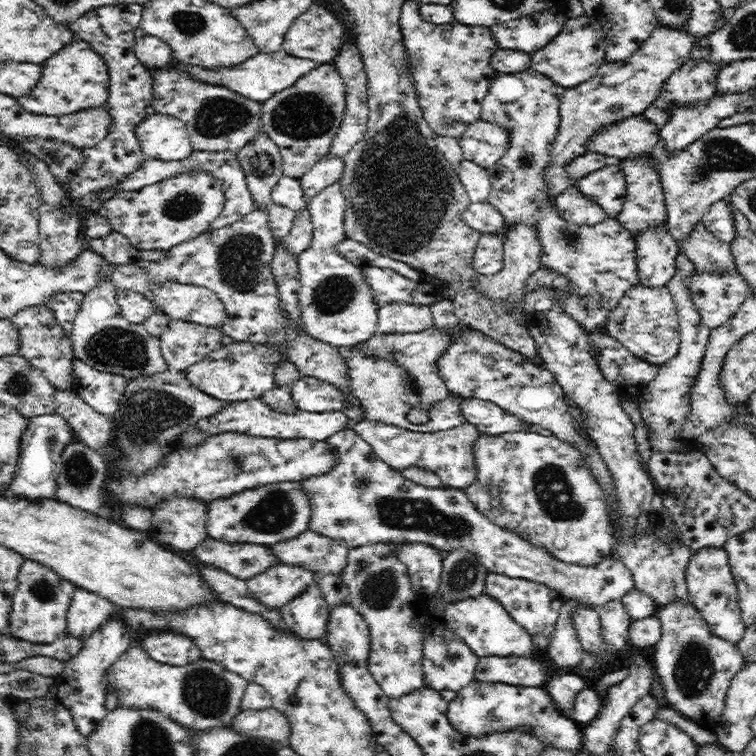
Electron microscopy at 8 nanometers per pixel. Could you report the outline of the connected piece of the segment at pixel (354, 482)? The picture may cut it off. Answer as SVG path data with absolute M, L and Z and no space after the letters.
M346 428L342 430L342 432L332 435L332 438L328 438L328 442L332 444L332 448L334 448L338 455L338 464L336 465L336 468L327 475L320 475L319 477L303 480L304 490L309 492L312 501L313 513L310 528L320 534L324 534L324 536L329 536L330 538L343 541L349 548L354 548L354 546L364 546L364 544L368 544L368 542L396 542L402 545L404 543L426 543L441 549L442 552L445 553L448 550L458 548L458 546L465 546L466 548L471 548L480 557L480 560L487 566L489 572L500 572L502 574L507 574L510 578L525 578L532 582L547 585L548 588L561 593L564 600L573 600L578 604L590 605L591 607L596 608L599 608L610 601L620 601L629 590L635 588L635 580L631 570L620 559L608 557L602 559L600 562L596 562L596 564L586 564L586 566L583 564L564 562L563 560L556 558L555 554L548 552L545 548L536 546L526 538L518 536L516 532L510 529L505 529L504 527L498 526L496 523L492 522L487 516L484 516L484 514L478 510L478 507L468 498L466 491L451 487L428 487L408 480L408 478L404 476L403 469L390 466L387 462L384 462L384 460L382 460L374 452L373 446L368 444L368 442L364 439L358 437L352 429Z

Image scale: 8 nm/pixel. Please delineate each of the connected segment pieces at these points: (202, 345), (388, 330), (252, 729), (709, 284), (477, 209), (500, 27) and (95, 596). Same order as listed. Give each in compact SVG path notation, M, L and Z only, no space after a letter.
M171 319L169 327L159 337L161 355L164 357L167 368L186 371L189 366L201 361L213 350L219 350L219 333L213 327L197 322L186 322Z
M388 305L377 310L377 334L410 334L433 324L428 305Z
M274 706L241 711L233 719L231 726L242 734L268 738L284 745L289 745L292 730L288 716Z
M737 271L717 277L706 273L694 274L690 288L703 324L711 329L730 320L750 296L748 285Z
M473 200L468 212L464 214L464 221L470 229L480 234L505 237L510 229L510 225L504 221L500 211L494 207L494 204L487 201Z
M540 10L491 26L491 29L502 48L533 53L548 44L568 19L566 14Z
M75 586L67 610L67 630L74 636L85 639L114 609L115 605L98 593Z

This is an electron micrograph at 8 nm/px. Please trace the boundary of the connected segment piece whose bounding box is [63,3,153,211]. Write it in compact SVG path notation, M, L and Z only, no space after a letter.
M138 3L108 4L82 12L78 18L72 18L72 22L68 22L67 26L75 36L94 49L108 67L109 94L106 103L113 116L113 125L107 137L92 148L80 150L80 164L63 185L76 208L100 210L107 200L114 198L114 195L122 190L121 186L128 176L140 170L143 162L147 160L136 138L135 130L147 117L146 108L152 104L153 78L148 71L149 68L144 66L133 49L134 29L139 27L144 9L144 6Z

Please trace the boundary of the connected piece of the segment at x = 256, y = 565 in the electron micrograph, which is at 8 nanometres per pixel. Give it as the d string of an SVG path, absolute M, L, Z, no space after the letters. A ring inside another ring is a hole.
M216 541L216 544L202 543L194 550L194 556L206 564L216 564L230 570L236 578L250 578L258 572L264 572L272 562L277 562L266 545L254 543L228 544ZM206 546L206 548L204 548Z

